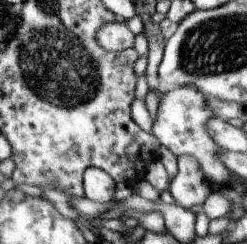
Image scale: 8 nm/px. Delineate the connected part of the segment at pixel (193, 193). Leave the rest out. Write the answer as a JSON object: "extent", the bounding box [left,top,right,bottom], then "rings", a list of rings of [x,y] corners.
{"extent":[168,155,214,209],"rings":[[[194,155],[178,157],[178,171],[170,180],[170,185],[168,191],[174,203],[186,209],[192,209],[194,205],[203,205],[214,192]]]}

